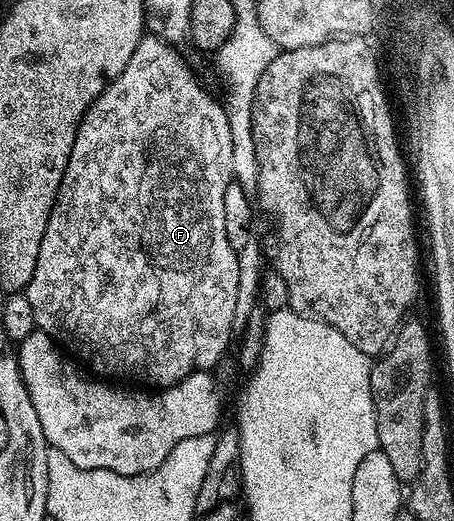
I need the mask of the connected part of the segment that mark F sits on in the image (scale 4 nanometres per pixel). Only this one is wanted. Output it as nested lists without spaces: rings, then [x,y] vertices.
[[[145,35],[138,47],[134,47],[134,55],[130,55],[130,63],[126,63],[122,75],[113,79],[84,112],[56,202],[46,223],[46,235],[42,235],[42,247],[38,247],[38,263],[34,263],[34,275],[26,288],[34,307],[36,328],[50,335],[81,366],[101,378],[139,383],[144,387],[176,385],[191,373],[215,370],[215,365],[223,359],[228,349],[228,343],[233,340],[231,324],[238,314],[236,304],[240,301],[242,274],[239,271],[238,250],[230,247],[230,239],[226,239],[226,218],[222,204],[226,187],[234,181],[234,143],[230,139],[228,111],[200,86],[191,67],[180,58],[180,51],[177,46],[168,44],[160,37]]]

